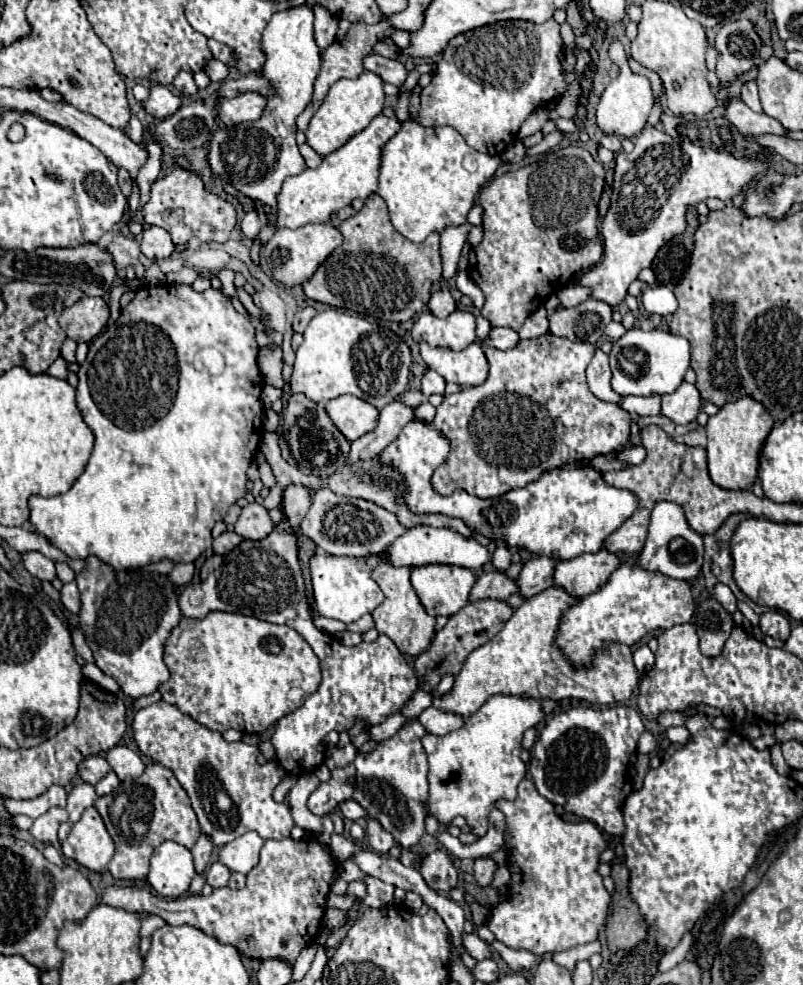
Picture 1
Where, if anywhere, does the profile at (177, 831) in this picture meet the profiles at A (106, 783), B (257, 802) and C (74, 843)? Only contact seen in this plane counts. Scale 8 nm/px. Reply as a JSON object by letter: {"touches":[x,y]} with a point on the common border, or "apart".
{"A":{"touches":[110,792]},"B":{"touches":[184,790]},"C":{"touches":[108,834]}}

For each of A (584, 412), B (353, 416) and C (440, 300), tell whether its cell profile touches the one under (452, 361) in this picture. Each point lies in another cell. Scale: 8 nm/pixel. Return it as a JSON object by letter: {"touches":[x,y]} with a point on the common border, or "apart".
{"A":{"touches":[487,370]},"B":"apart","C":"apart"}

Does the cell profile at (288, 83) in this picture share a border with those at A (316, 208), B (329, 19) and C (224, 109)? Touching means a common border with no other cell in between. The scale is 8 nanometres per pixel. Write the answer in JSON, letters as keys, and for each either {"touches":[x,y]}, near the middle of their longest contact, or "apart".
{"A":{"touches":[281,188]},"B":{"touches":[313,31]},"C":{"touches":[253,120]}}

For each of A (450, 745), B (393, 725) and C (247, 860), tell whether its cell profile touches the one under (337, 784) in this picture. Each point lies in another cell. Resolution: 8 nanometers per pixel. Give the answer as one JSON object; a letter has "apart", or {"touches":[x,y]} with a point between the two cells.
{"A":{"touches":[427,773]},"B":{"touches":[393,734]},"C":"apart"}

